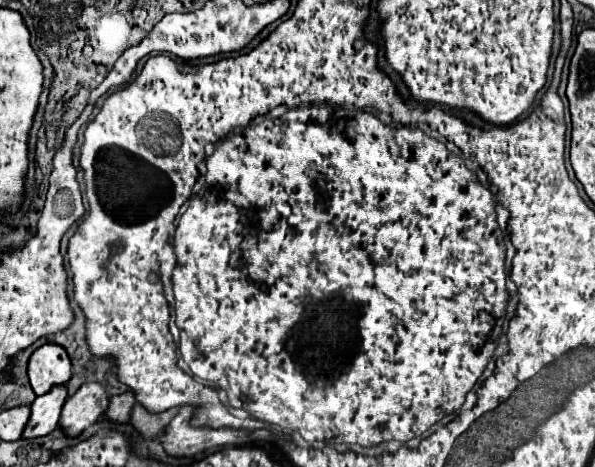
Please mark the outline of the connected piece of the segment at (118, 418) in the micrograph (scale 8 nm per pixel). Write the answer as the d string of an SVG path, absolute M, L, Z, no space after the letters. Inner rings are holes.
M124 392L120 396L112 396L110 404L104 412L104 416L112 422L112 424L126 424L130 418L130 410L134 406L134 398L130 396L130 392Z

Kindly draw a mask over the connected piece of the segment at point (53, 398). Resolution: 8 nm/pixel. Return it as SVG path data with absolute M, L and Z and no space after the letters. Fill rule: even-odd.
M66 386L52 388L50 392L38 396L30 406L30 418L22 430L22 438L34 440L40 436L48 436L58 424L58 416L66 398Z

